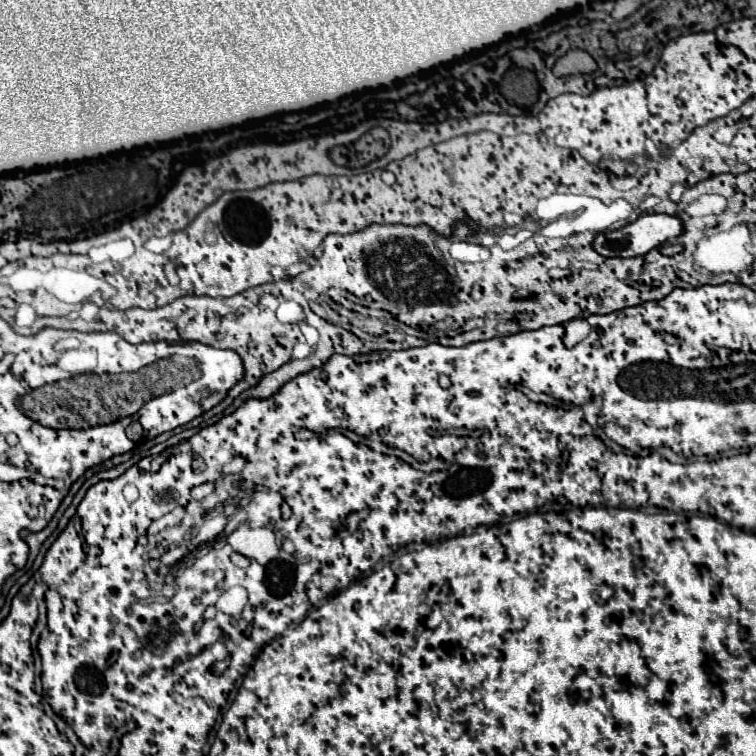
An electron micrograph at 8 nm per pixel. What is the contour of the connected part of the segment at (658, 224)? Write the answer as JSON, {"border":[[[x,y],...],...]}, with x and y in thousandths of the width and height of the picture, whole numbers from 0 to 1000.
{"border":[[[848,284],[843,292],[816,306],[790,308],[782,324],[795,340],[843,340],[901,308],[903,300],[896,287]]]}

